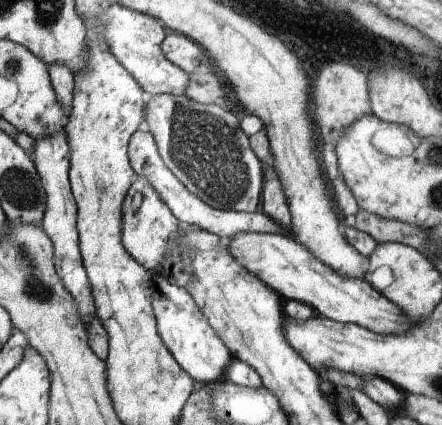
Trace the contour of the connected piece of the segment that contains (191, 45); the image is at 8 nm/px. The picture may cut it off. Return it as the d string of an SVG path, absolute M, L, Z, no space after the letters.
M174 31L172 34L166 34L162 39L161 51L166 60L187 73L194 71L200 62L199 56L201 55L202 58L202 54L205 55L198 43Z

